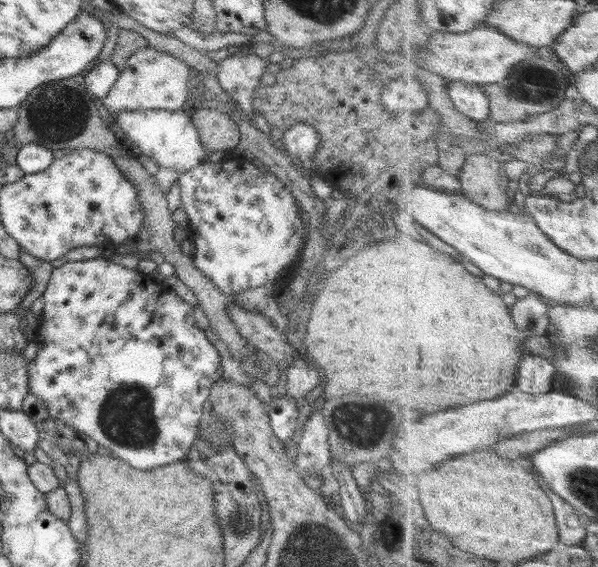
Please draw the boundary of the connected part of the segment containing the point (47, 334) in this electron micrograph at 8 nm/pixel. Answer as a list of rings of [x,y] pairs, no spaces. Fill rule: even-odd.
[[[101,256],[81,261],[67,261],[62,266],[53,268],[43,296],[45,304],[39,323],[37,353],[35,358],[27,361],[27,370],[29,392],[43,400],[49,417],[87,434],[97,441],[100,447],[111,451],[111,456],[124,461],[133,469],[149,470],[185,460],[189,450],[198,439],[199,423],[205,416],[203,403],[210,396],[209,390],[217,380],[222,378],[223,374],[220,353],[207,339],[204,330],[195,325],[194,307],[169,289],[167,284],[156,282],[151,274],[140,273],[138,270],[115,264],[110,259],[103,259]]]

